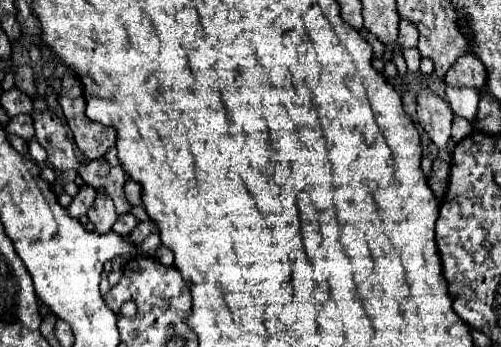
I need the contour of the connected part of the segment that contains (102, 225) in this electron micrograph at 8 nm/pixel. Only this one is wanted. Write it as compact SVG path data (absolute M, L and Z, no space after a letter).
M98 191L96 199L94 199L94 211L96 211L96 217L92 217L92 207L90 207L90 211L86 213L88 219L94 223L94 227L96 227L98 233L108 233L112 229L114 221L118 219L112 199L106 193Z

